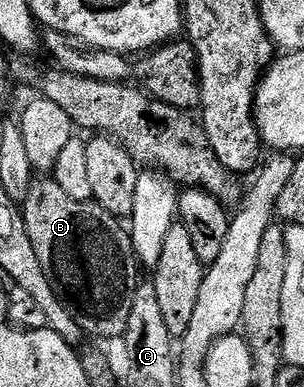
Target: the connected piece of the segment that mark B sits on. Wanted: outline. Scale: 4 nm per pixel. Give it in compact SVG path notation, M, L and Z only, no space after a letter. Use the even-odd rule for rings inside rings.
M43 175L32 180L28 197L21 204L25 231L29 231L29 239L33 243L33 251L37 251L37 260L41 263L41 271L45 271L45 279L49 279L49 287L53 287L53 295L71 316L78 321L84 334L104 339L122 336L129 323L134 293L137 286L135 267L136 255L131 246L131 234L121 226L120 218L110 214L104 205L92 203L90 200L74 201L50 176Z

